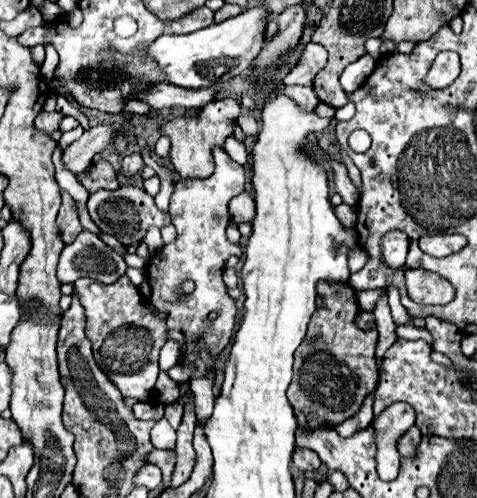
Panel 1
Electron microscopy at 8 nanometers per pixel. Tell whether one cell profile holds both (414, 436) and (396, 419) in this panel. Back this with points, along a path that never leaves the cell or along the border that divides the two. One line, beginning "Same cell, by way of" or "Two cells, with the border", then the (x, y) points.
Two cells, with the border (401, 458), (400, 452), (397, 448), (398, 441), (400, 440), (400, 437), (404, 436), (404, 433), (406, 433), (406, 431), (409, 428), (414, 427)

